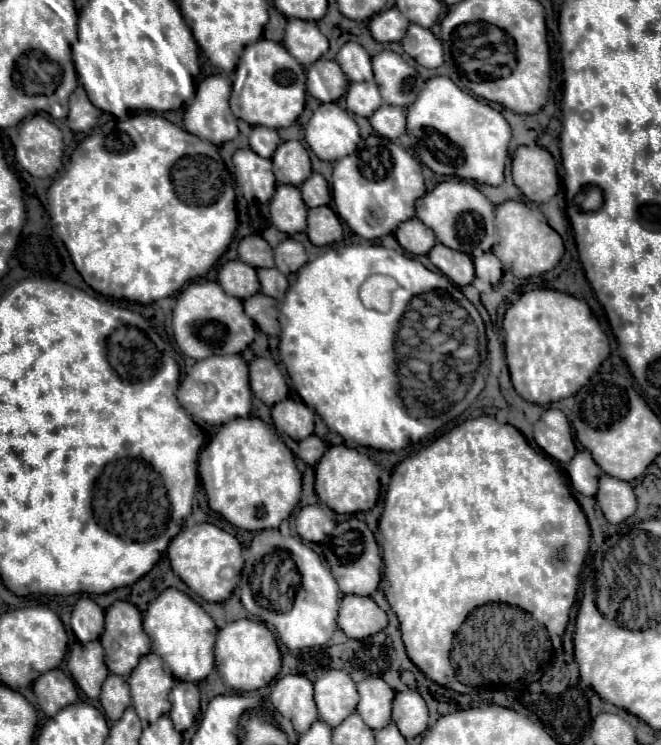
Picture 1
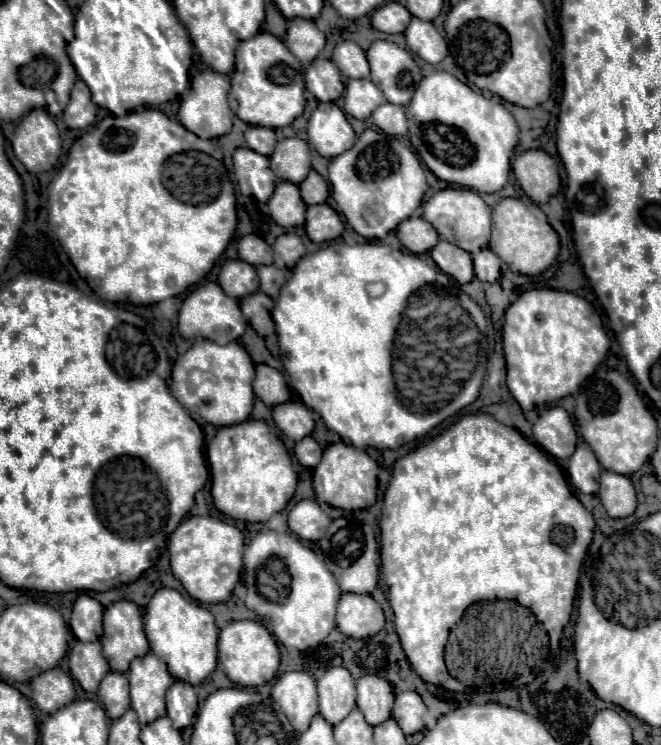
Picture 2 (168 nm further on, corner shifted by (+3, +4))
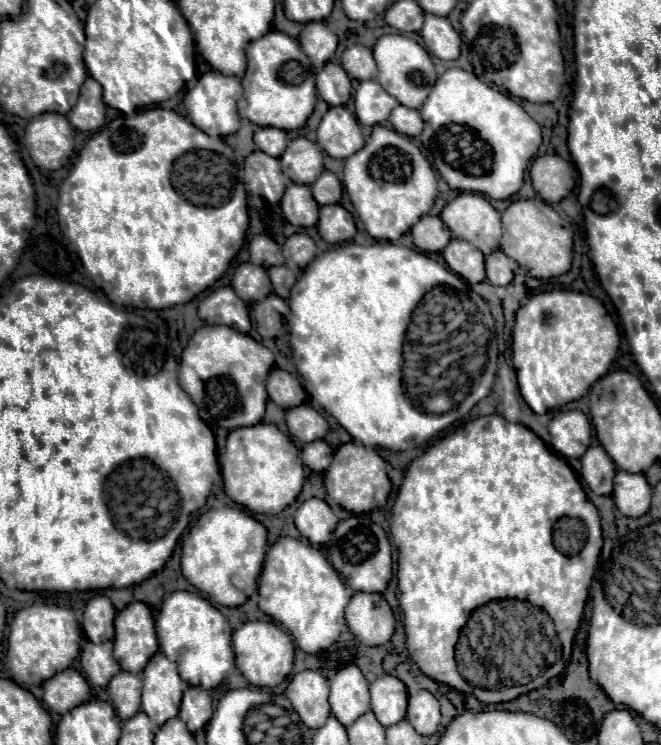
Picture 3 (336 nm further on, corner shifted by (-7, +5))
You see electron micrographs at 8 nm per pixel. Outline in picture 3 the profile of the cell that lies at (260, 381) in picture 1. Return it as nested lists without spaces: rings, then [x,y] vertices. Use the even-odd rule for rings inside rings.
[[[272,369],[266,381],[266,391],[268,391],[270,401],[274,401],[276,405],[284,409],[298,407],[306,399],[306,391],[302,389],[300,381],[284,369]]]

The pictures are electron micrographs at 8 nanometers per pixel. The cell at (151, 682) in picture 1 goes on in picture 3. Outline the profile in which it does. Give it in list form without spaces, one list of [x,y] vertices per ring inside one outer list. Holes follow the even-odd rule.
[[[156,653],[142,671],[142,711],[156,725],[164,725],[168,719],[178,715],[180,695],[190,687],[182,681],[174,663],[164,653]],[[184,682],[186,688],[184,689]]]

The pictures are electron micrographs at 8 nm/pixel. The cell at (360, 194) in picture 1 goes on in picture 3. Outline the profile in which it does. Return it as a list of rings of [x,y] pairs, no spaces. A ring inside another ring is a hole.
[[[376,125],[370,141],[346,159],[344,187],[360,221],[364,223],[364,229],[374,239],[386,241],[396,241],[414,223],[418,223],[422,215],[428,215],[438,195],[436,175],[428,159],[406,135],[382,125]]]

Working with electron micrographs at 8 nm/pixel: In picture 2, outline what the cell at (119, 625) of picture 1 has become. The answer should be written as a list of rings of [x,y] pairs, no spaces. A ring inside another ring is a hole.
[[[120,600],[104,612],[104,634],[100,638],[104,656],[112,672],[128,672],[134,658],[146,656],[150,650],[142,632],[142,612],[134,602]]]

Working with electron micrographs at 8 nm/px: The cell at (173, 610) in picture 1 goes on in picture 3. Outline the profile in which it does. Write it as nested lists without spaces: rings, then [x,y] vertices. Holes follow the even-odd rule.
[[[174,591],[168,595],[156,619],[156,635],[162,653],[178,665],[180,677],[190,685],[200,685],[204,689],[218,687],[234,665],[230,647],[232,629],[228,627],[226,617],[200,595],[188,591]]]

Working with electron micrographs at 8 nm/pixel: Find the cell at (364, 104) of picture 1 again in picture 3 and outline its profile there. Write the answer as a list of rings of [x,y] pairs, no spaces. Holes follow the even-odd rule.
[[[362,81],[356,89],[356,117],[362,125],[378,125],[384,123],[392,111],[392,107],[398,105],[394,97],[390,97],[378,81]]]

